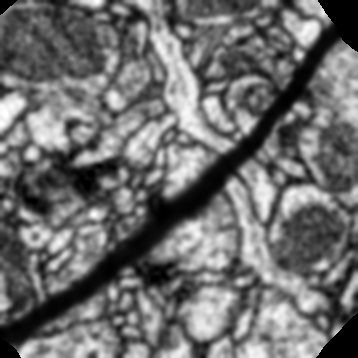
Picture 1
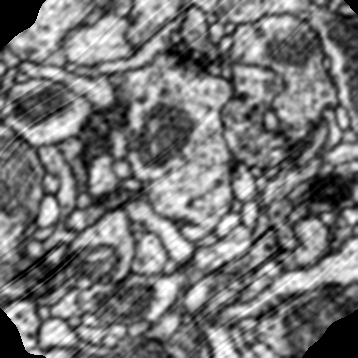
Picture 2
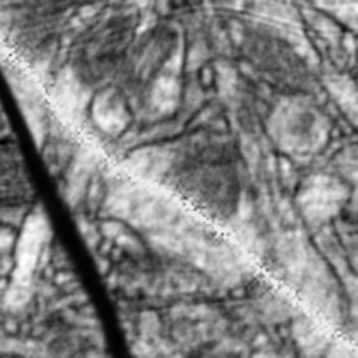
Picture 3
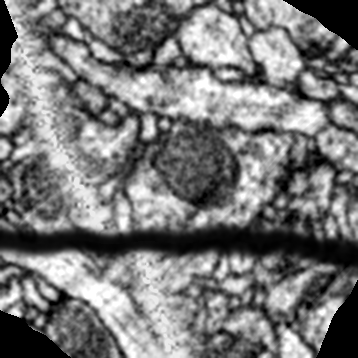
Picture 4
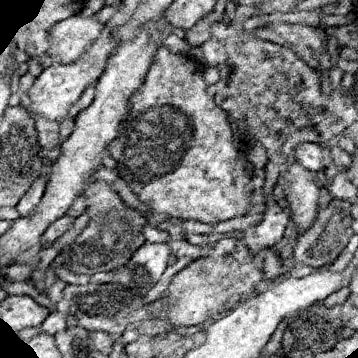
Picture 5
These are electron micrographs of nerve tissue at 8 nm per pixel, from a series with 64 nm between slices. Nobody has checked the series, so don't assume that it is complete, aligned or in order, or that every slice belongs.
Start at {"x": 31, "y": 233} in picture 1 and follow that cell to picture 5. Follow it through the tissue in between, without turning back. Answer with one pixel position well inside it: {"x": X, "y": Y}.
{"x": 309, "y": 153}

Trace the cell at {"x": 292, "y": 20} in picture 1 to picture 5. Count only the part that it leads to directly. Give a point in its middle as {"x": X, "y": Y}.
{"x": 52, "y": 323}

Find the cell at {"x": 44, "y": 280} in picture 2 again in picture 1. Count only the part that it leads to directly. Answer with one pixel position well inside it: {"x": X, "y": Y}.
{"x": 340, "y": 75}

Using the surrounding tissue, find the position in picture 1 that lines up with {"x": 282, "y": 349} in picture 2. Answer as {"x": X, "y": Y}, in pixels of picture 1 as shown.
{"x": 102, "y": 29}

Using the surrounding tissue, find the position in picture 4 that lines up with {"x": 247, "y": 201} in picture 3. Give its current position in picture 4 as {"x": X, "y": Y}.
{"x": 233, "y": 134}

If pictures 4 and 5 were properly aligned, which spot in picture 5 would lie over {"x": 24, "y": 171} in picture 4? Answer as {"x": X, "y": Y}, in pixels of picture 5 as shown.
{"x": 84, "y": 312}

